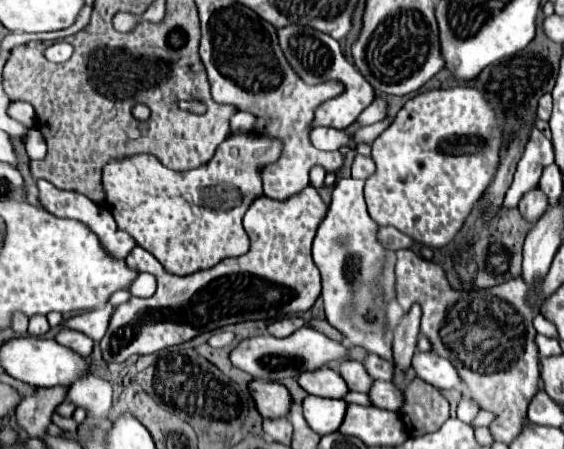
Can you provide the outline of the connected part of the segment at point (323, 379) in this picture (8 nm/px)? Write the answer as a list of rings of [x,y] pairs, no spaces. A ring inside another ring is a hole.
[[[315,369],[311,373],[301,373],[297,377],[297,383],[309,393],[309,395],[317,395],[317,397],[331,397],[331,399],[341,399],[347,393],[347,385],[343,381],[343,377],[329,369]]]

